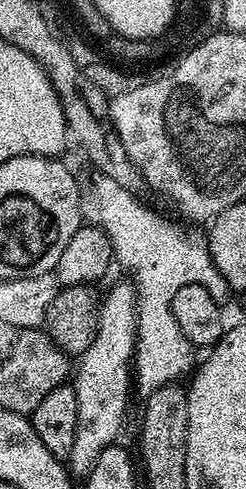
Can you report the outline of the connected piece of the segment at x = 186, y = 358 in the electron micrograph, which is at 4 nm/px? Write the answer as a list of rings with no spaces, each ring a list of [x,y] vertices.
[[[94,174],[94,177],[90,180],[90,189],[85,189],[84,195],[81,197],[80,203],[82,205],[82,214],[87,221],[96,222],[97,227],[103,228],[108,234],[110,239],[110,244],[114,248],[115,257],[119,261],[123,260],[128,267],[134,271],[134,276],[132,275],[132,283],[137,291],[138,297],[136,298],[136,310],[138,311],[138,334],[134,337],[134,359],[132,361],[132,388],[135,393],[140,394],[139,397],[145,398],[151,396],[153,392],[158,390],[160,386],[168,383],[181,381],[182,375],[186,371],[189,373],[191,369],[195,367],[196,359],[194,360],[194,355],[196,355],[196,349],[192,342],[188,342],[188,338],[184,338],[184,334],[180,331],[180,326],[176,326],[176,318],[172,318],[172,298],[176,298],[176,290],[180,290],[180,286],[188,286],[189,284],[199,283],[200,276],[198,276],[198,248],[200,252],[200,244],[194,240],[190,240],[190,236],[182,228],[177,228],[170,220],[165,220],[164,217],[160,216],[158,213],[153,212],[152,209],[148,208],[146,205],[141,204],[138,201],[139,197],[133,192],[124,190],[124,186],[120,186],[120,182],[116,182],[113,178],[108,178],[101,174]]]

